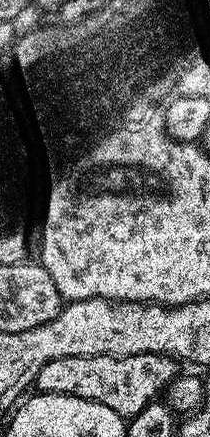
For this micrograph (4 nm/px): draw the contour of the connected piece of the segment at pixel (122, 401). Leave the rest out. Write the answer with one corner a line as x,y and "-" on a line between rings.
165,353
127,357
65,357
52,359
52,363
44,363
44,367
40,367
36,389
40,393
59,393
92,399
96,403
104,403
104,407
112,407
112,411
129,419
148,407
179,372
179,362
175,358
167,357

